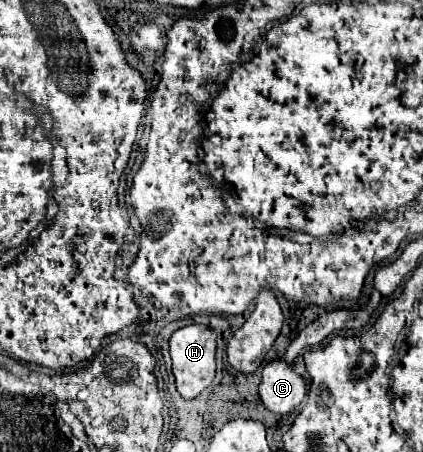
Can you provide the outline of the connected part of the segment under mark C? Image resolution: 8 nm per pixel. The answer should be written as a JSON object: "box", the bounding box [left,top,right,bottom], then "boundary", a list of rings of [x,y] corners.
{"box":[259,359,305,413],"boundary":[[[271,359],[263,367],[259,395],[273,413],[291,413],[305,399],[305,379],[283,359]]]}

